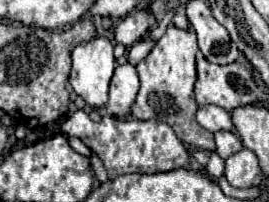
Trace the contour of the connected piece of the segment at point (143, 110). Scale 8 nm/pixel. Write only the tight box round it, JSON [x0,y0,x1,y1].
[133,23,215,151]

